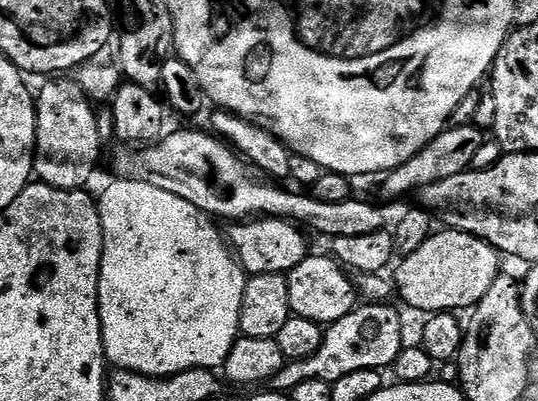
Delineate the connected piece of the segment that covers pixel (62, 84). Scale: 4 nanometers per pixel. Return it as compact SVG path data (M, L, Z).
M51 78L35 102L35 166L34 175L40 181L66 192L83 190L88 187L91 175L99 164L99 120L95 117L92 101L78 83L71 78Z

